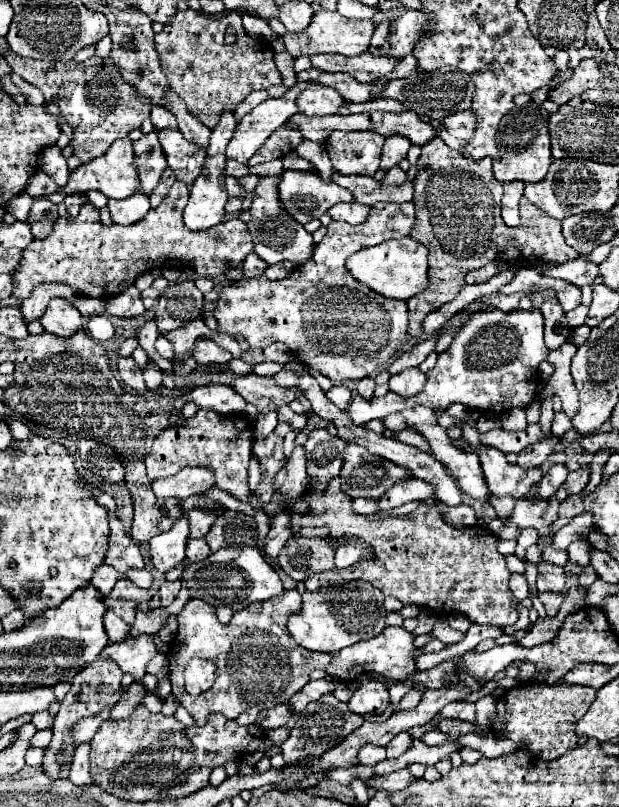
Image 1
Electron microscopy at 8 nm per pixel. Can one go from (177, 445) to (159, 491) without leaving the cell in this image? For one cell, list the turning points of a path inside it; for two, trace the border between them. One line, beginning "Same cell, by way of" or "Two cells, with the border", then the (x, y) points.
Two cells, with the border (152, 482), (156, 481), (156, 479), (172, 477), (172, 475), (178, 473), (180, 469), (184, 469), (184, 467), (194, 466), (211, 469), (215, 486)

